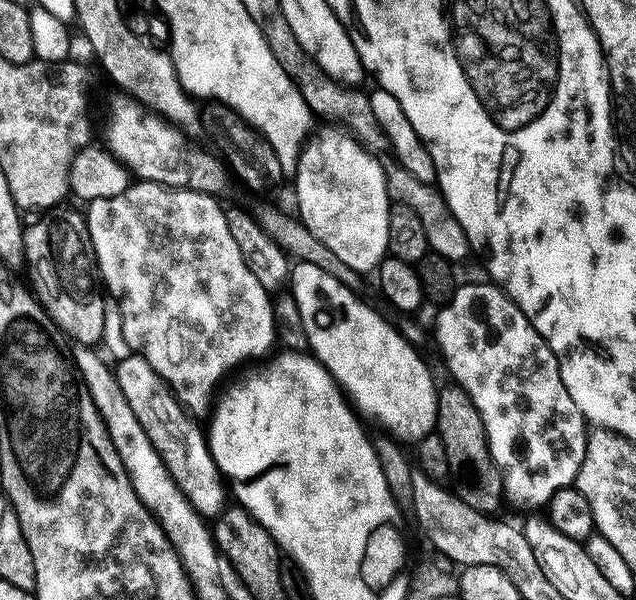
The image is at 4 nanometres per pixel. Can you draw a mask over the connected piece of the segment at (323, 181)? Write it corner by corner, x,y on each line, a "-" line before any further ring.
316,134
299,155
293,176
299,202
298,218
318,242
332,250
350,269
374,272
388,254
392,202
387,198
378,158
358,139
342,134

